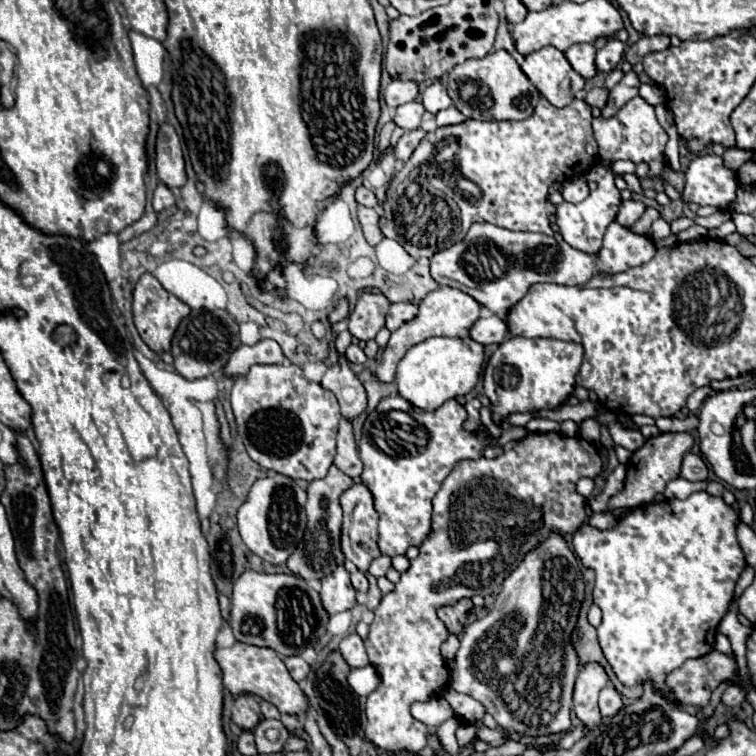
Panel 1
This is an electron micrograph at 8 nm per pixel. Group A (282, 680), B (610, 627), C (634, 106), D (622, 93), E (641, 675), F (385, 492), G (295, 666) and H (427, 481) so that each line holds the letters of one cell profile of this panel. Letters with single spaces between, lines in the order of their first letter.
A
B E
C
D
F H
G

